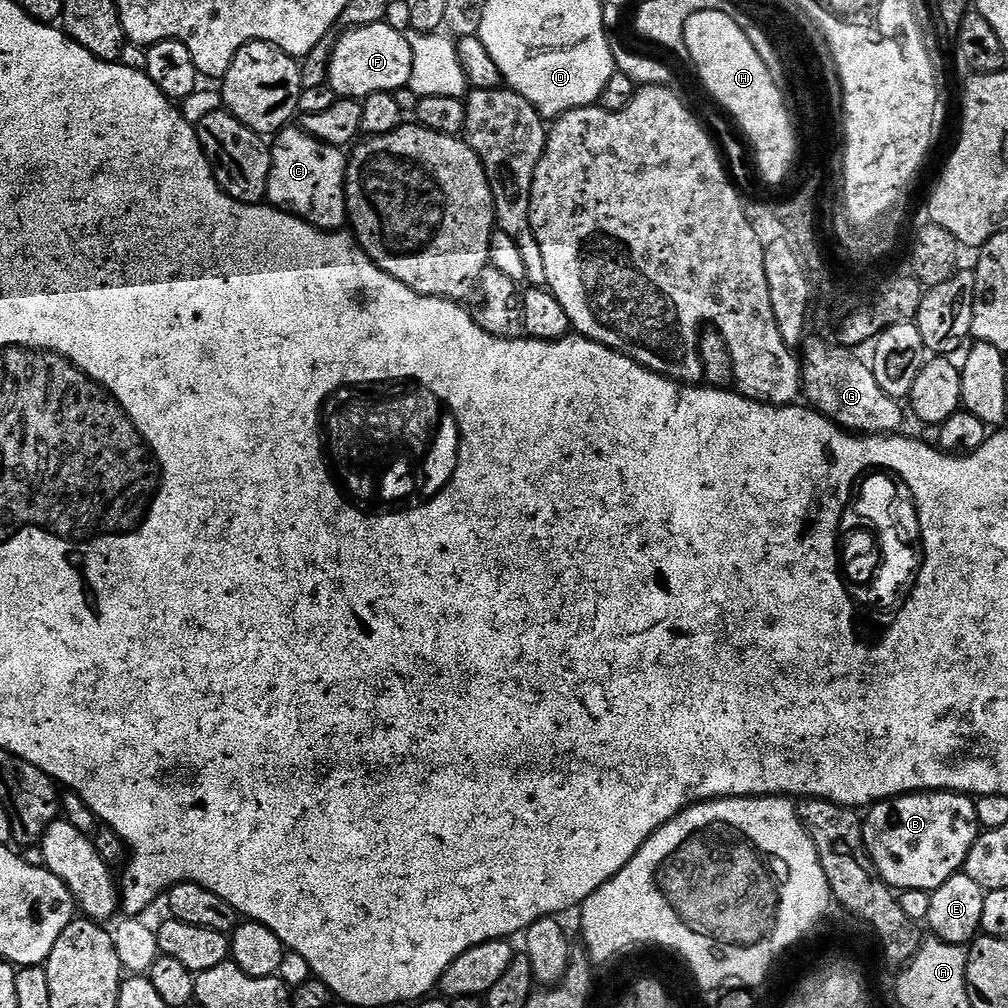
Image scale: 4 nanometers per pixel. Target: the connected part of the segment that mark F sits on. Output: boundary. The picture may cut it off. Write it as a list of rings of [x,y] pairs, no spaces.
[[[388,22],[364,27],[353,27],[345,31],[345,36],[336,44],[332,52],[332,61],[326,64],[326,84],[340,98],[351,98],[363,101],[364,97],[379,92],[395,94],[400,88],[409,87],[411,78],[412,52],[409,37],[396,28],[391,28]]]

